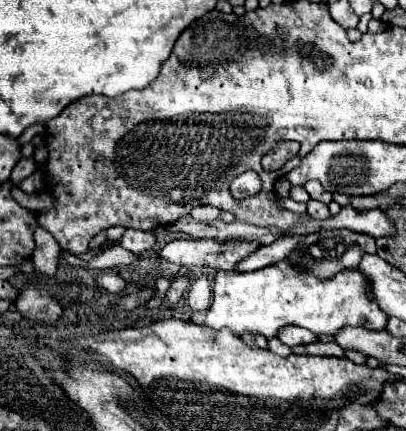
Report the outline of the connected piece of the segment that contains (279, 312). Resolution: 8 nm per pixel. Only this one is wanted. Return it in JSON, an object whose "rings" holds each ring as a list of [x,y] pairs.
{"rings":[[[288,260],[254,272],[216,272],[206,326],[216,330],[226,326],[236,336],[244,330],[252,330],[266,338],[274,338],[276,332],[288,324],[302,326],[314,334],[336,334],[344,326],[384,330],[388,316],[380,310],[370,280],[358,268],[346,268],[328,280],[300,272]]]}

